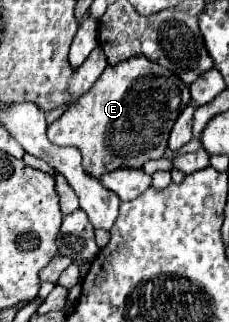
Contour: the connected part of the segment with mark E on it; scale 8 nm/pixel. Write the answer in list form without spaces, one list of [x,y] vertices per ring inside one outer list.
[[[131,57],[119,65],[107,65],[95,85],[75,101],[75,105],[67,107],[67,111],[47,127],[47,137],[53,145],[59,147],[77,147],[83,157],[83,171],[91,177],[101,177],[121,167],[143,167],[149,159],[159,159],[167,151],[167,139],[173,123],[177,121],[183,107],[189,105],[189,89],[187,85],[175,77],[169,69],[149,61],[147,57]]]

